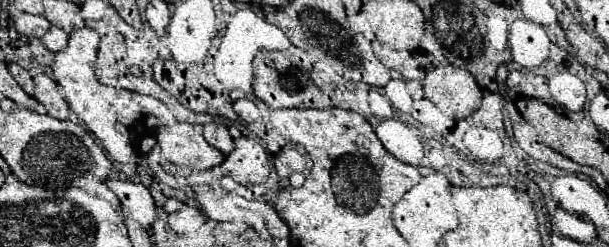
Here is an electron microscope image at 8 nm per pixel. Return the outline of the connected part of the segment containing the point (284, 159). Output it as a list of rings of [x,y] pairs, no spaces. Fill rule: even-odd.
[[[283,147],[277,155],[275,155],[275,171],[279,177],[289,177],[291,173],[301,173],[305,169],[303,165],[303,157],[297,149],[291,147]]]

